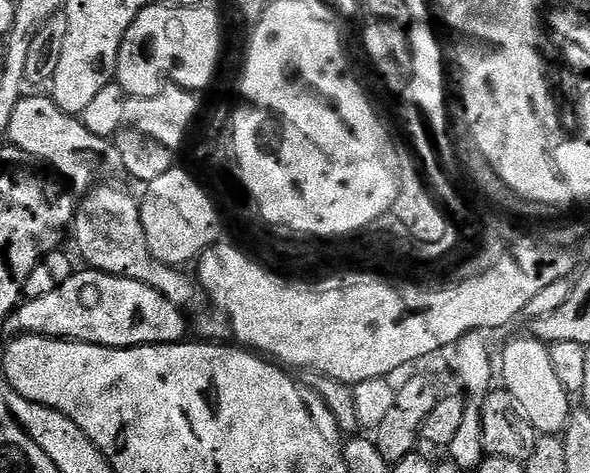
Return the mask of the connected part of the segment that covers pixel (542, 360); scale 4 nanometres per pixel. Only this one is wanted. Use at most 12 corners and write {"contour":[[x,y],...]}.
{"contour":[[517,337],[499,377],[541,435],[561,435],[571,395],[549,346]]}

